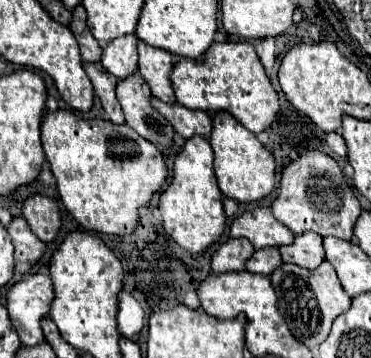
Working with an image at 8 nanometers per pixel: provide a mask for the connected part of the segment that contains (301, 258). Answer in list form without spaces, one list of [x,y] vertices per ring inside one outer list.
[[[304,232],[302,236],[294,238],[294,244],[286,244],[278,250],[284,262],[292,262],[310,270],[316,268],[324,260],[322,236],[318,236],[316,232]]]

